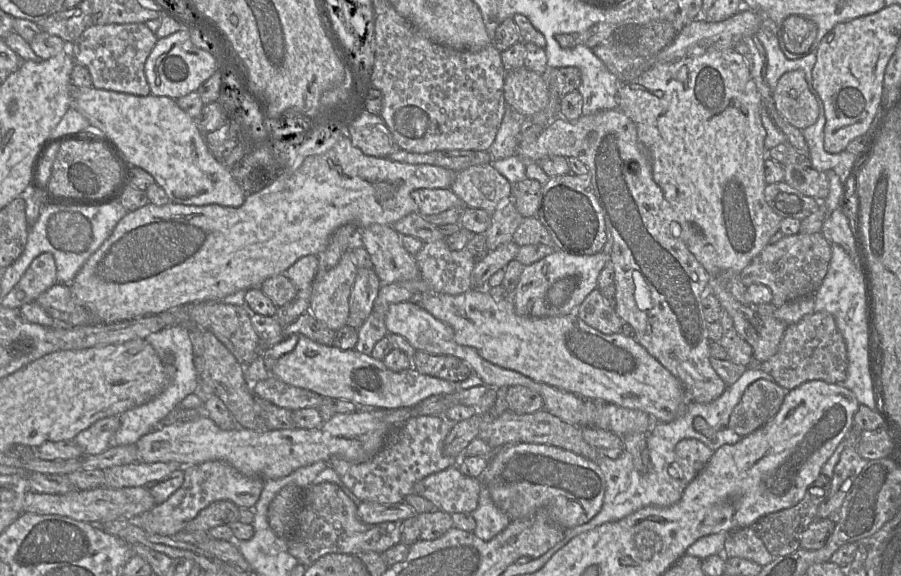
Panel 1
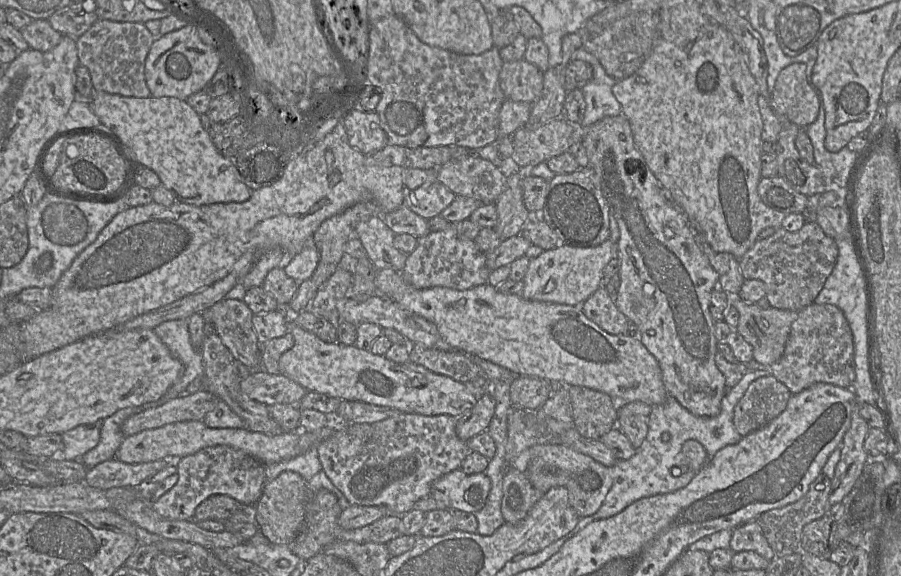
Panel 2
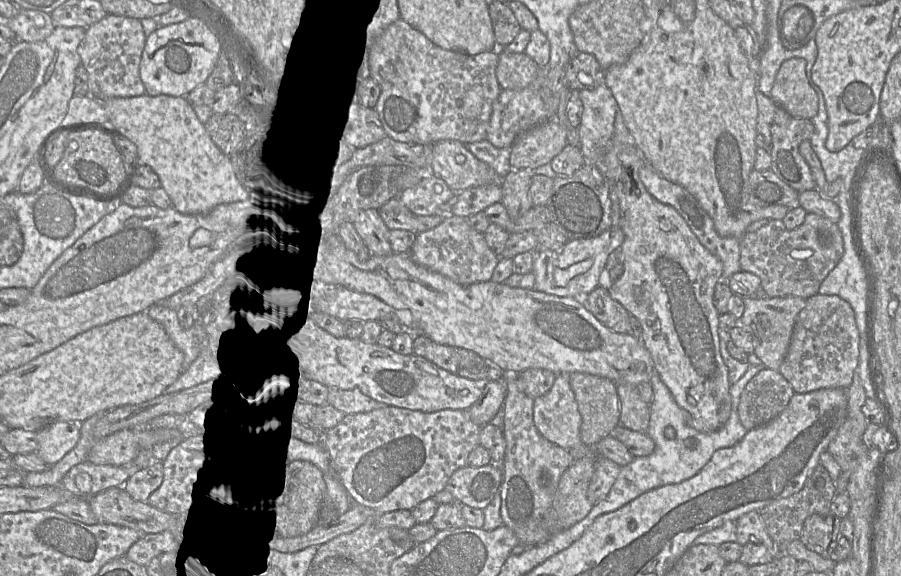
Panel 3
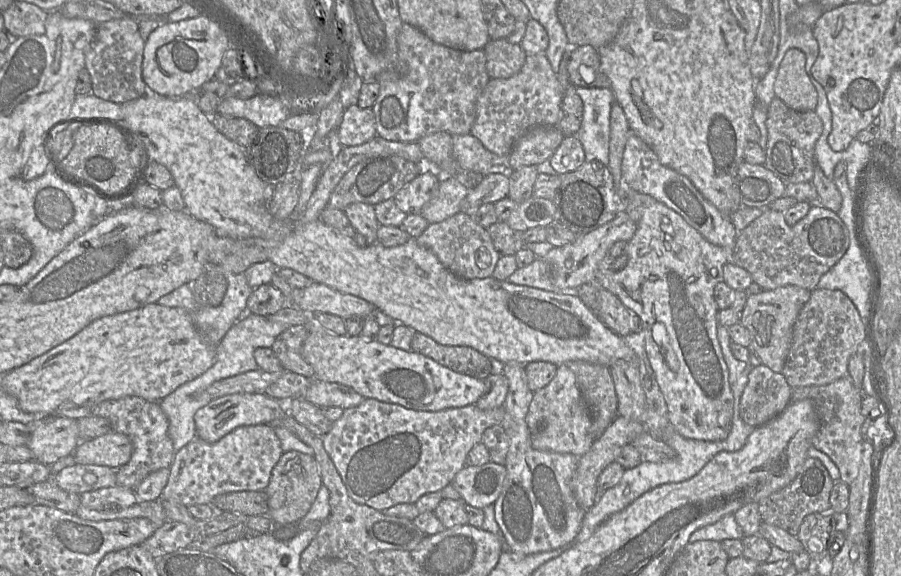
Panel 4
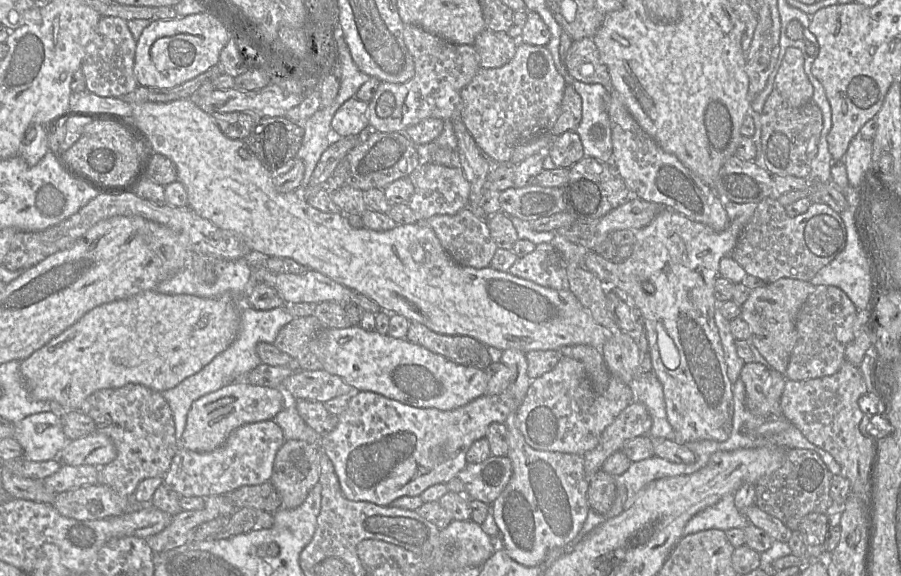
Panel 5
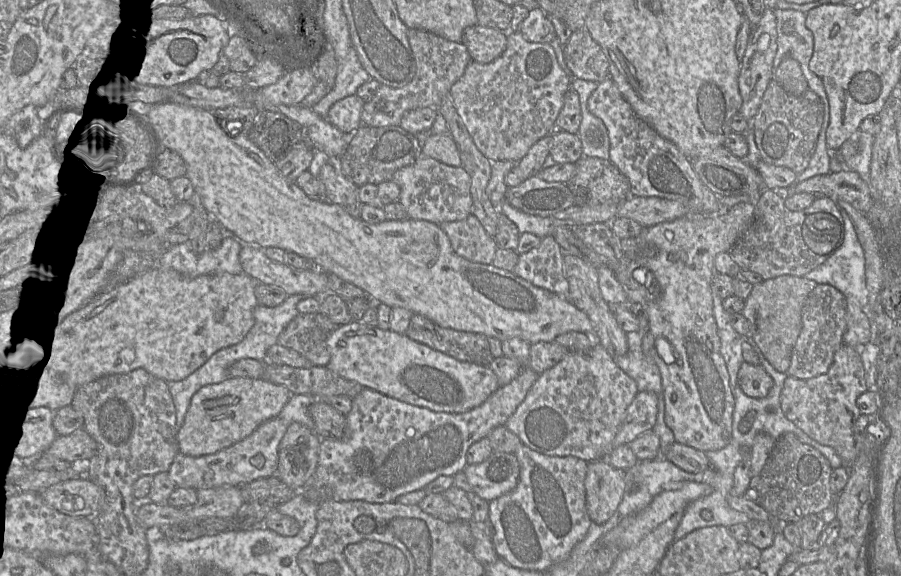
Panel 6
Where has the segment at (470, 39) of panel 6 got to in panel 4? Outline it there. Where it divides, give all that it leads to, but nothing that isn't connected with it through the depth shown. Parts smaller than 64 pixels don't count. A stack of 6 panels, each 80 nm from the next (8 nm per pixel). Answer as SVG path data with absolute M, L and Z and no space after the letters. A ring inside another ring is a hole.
M490 39L483 50L487 72L492 79L506 79L517 74L527 57L521 44L513 44L507 39Z

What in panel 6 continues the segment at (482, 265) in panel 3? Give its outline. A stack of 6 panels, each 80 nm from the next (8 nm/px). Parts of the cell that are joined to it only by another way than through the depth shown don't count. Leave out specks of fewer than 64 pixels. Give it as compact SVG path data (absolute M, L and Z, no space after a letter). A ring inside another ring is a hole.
M474 214L461 221L444 222L440 227L457 255L474 263L492 264L497 243Z

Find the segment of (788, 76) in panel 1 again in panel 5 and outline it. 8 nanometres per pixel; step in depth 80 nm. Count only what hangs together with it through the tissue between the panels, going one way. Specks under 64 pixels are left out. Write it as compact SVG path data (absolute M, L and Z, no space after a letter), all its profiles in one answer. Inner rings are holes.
M788 47L775 76L775 88L792 106L802 106L812 100L814 88L804 71L804 56L800 49Z

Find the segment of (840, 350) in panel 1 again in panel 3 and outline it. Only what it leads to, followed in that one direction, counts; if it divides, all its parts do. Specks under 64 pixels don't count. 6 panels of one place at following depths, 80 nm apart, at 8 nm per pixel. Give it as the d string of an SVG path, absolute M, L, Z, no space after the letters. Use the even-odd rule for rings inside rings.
M815 294L796 318L788 352L779 373L795 393L825 388L847 389L858 367L860 334L851 305L837 295Z

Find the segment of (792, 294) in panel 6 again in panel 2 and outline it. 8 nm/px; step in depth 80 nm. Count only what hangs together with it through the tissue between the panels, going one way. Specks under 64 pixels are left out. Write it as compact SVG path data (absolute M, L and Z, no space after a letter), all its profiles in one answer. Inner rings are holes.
M731 297L730 305L734 306L739 313L736 331L752 345L753 359L762 366L769 368L782 357L791 326L797 319L799 311L773 307L763 309L757 304L748 303L739 297Z

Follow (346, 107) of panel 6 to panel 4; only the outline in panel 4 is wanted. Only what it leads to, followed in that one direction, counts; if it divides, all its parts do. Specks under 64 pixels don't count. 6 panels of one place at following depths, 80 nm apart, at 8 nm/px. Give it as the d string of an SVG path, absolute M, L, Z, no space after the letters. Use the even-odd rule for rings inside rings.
M358 104L344 110L337 129L337 144L344 147L358 146L377 135L372 108L361 108Z

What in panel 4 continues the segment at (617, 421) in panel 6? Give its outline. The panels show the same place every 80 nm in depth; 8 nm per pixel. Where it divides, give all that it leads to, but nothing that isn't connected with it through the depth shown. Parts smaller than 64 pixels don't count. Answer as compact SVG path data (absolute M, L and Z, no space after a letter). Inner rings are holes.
M568 364L557 366L553 380L533 393L526 422L531 443L535 449L571 453L580 457L591 448L594 443L590 434L591 415L577 386L575 375Z

